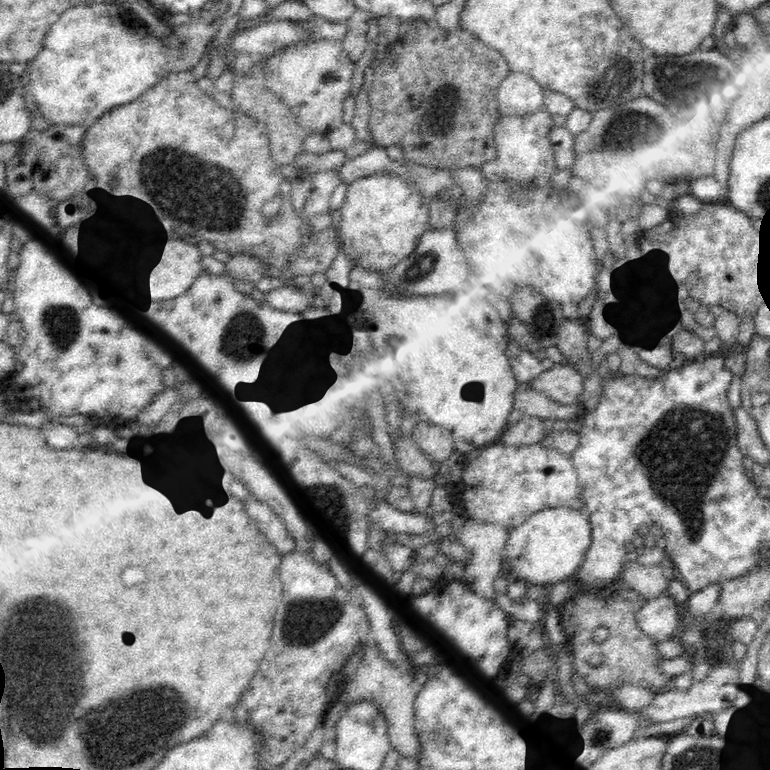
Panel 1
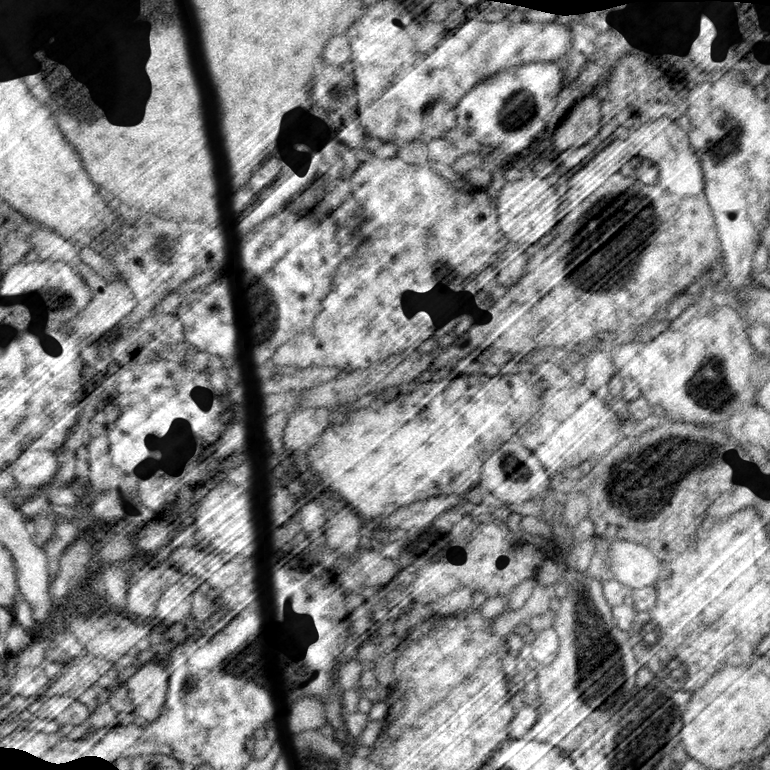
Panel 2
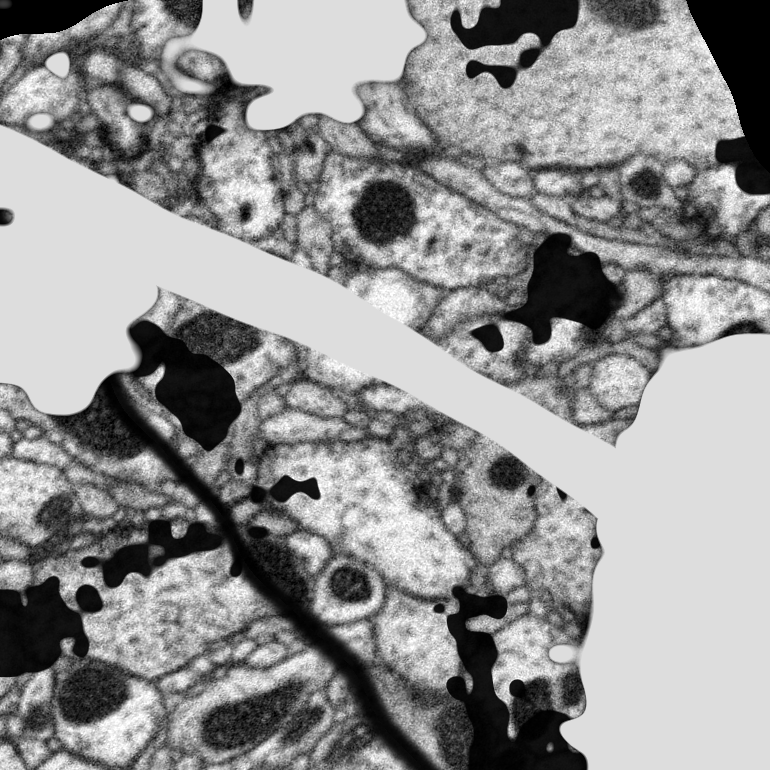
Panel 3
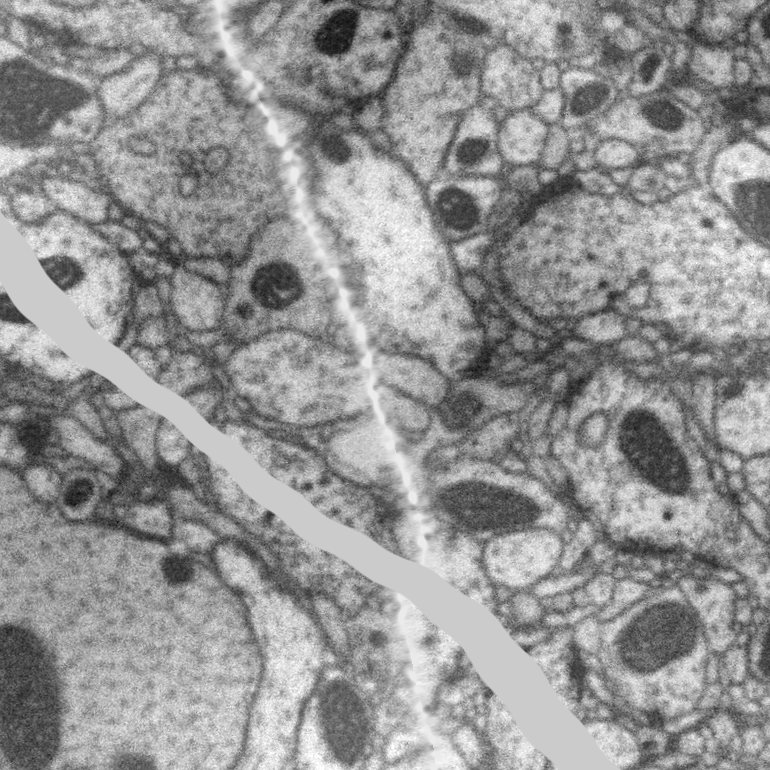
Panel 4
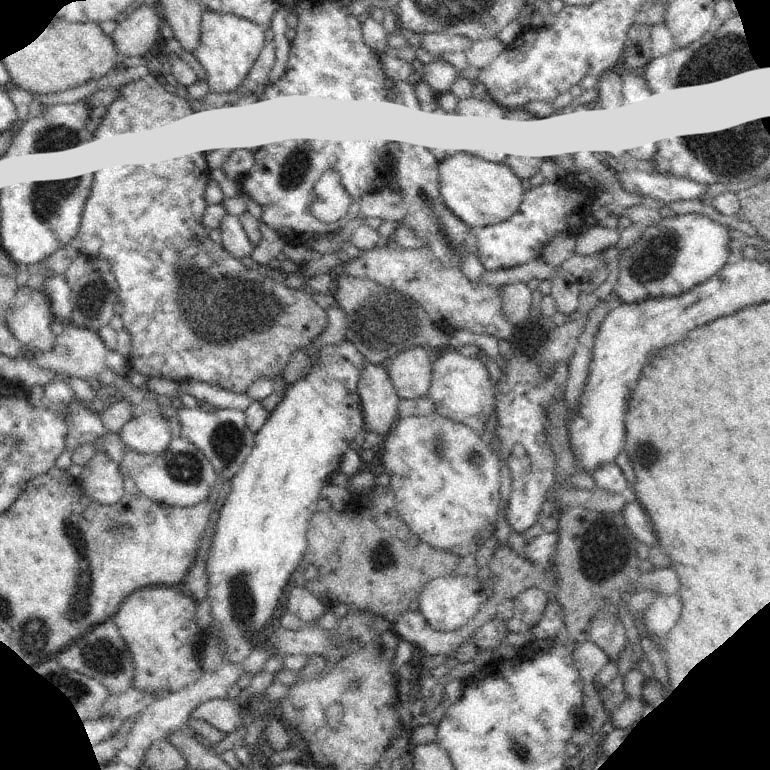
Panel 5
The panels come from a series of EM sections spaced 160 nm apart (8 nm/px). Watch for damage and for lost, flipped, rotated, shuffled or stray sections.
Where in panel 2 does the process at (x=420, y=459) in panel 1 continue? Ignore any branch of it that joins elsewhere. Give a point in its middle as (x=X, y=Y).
(x=637, y=231)

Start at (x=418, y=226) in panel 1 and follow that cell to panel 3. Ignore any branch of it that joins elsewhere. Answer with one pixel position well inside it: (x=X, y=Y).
(x=423, y=638)

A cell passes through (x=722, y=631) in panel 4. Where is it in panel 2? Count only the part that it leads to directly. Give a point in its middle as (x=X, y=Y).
(x=147, y=686)

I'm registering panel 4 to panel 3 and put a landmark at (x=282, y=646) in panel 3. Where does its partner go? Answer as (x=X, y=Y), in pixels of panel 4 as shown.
(x=604, y=160)

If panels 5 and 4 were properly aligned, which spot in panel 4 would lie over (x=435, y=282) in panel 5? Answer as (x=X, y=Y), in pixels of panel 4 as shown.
(x=455, y=475)

